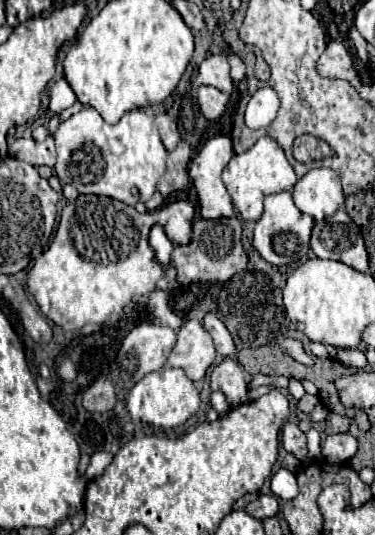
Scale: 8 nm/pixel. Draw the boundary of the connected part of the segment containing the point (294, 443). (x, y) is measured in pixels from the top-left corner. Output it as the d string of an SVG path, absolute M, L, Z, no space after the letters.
M287 422L283 428L283 448L287 452L291 452L293 456L297 456L299 460L307 456L305 434L299 430L299 426L295 422Z

